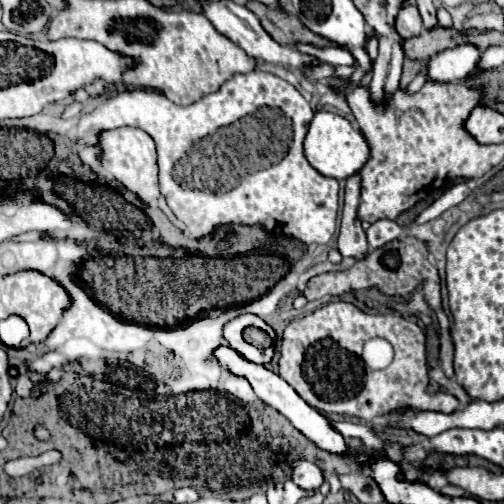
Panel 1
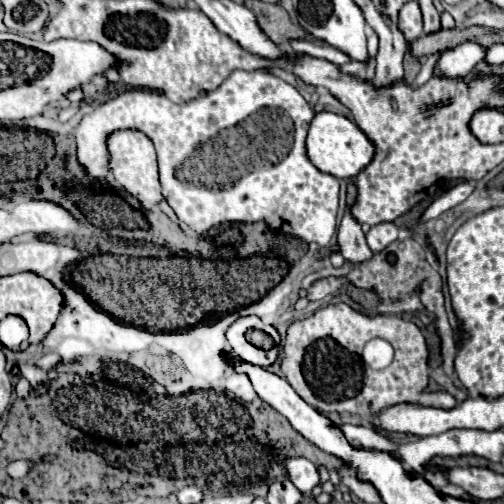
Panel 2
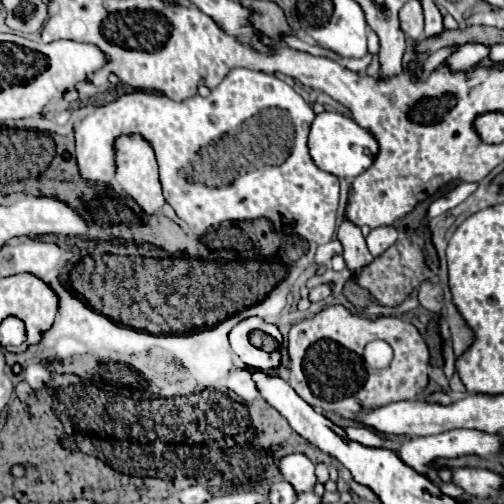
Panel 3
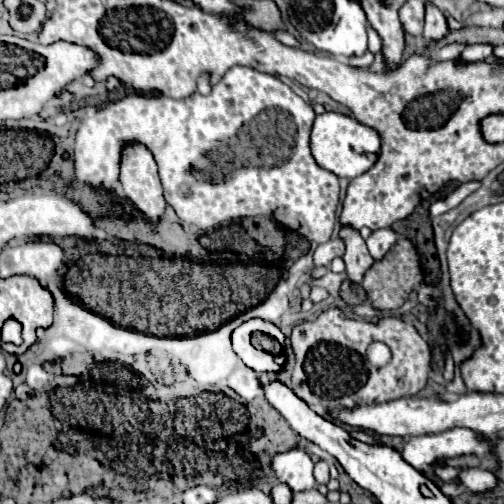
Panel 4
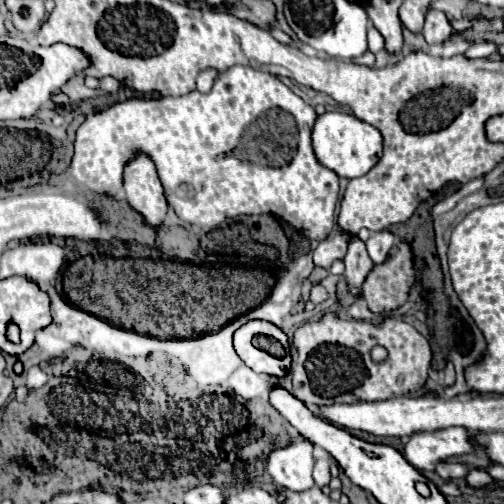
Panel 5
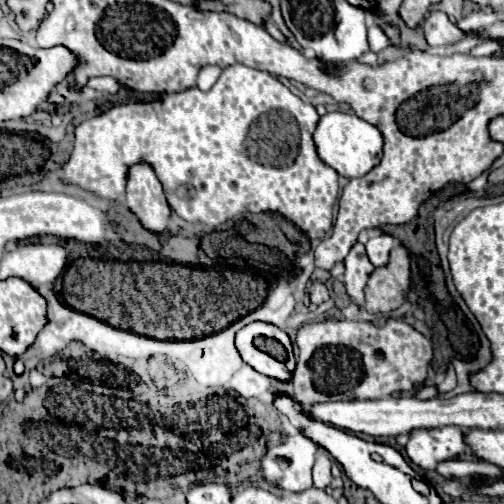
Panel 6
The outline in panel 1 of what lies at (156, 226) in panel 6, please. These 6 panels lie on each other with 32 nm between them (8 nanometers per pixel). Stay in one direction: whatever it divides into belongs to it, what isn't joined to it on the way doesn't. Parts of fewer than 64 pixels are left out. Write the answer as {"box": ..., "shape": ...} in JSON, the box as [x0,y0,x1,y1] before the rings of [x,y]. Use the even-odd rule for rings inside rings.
{"box":[98,128,160,204],"shape":[[[114,128],[102,130],[98,134],[98,144],[102,148],[100,154],[101,183],[107,183],[107,178],[118,180],[124,188],[138,194],[146,204],[154,204],[160,196],[158,190],[158,166],[156,166],[156,146],[154,140],[140,128]]]}

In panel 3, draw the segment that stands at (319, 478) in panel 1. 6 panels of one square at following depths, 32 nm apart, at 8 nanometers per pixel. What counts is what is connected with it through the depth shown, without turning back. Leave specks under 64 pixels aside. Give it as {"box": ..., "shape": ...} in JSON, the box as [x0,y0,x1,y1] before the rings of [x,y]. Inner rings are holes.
{"box":[278,454,318,492],"shape":[[[290,454],[280,458],[278,468],[284,480],[288,480],[296,488],[296,492],[310,492],[318,482],[314,474],[314,464],[304,454]]]}

